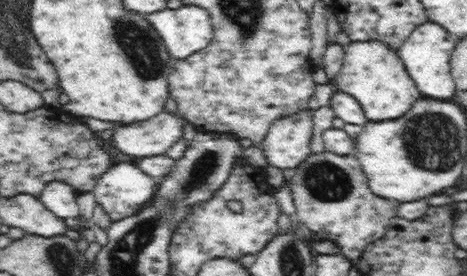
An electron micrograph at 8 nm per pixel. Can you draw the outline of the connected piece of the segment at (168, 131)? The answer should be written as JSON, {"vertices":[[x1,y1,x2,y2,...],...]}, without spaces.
{"vertices":[[161,112,143,122,134,122,131,126,117,127,110,137,109,149,113,153,126,158,148,157,166,153,167,149,176,141,182,138,182,125,186,121,177,114]]}

